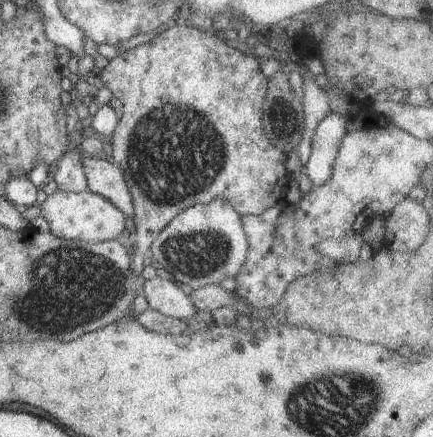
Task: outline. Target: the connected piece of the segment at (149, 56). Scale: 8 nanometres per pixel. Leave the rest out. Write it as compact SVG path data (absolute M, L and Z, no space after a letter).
M185 23L184 27L164 27L144 45L108 61L107 67L99 73L103 85L124 107L109 140L112 159L124 173L132 198L136 227L132 263L136 273L142 273L142 267L145 267L143 260L151 258L150 246L157 235L186 207L208 203L212 199L224 199L239 216L257 216L278 203L282 190L292 181L284 167L286 157L268 143L262 131L260 109L266 97L268 81L261 73L260 61L212 35L216 33L204 33Z

